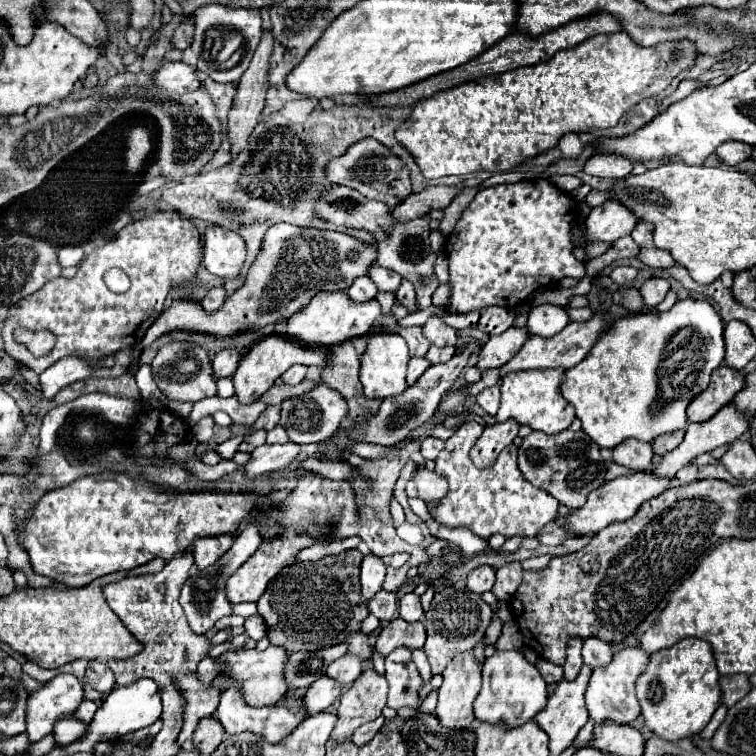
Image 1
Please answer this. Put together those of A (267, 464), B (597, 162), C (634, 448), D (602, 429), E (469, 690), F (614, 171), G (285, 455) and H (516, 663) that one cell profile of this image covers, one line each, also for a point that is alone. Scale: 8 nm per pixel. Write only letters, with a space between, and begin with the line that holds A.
A G
B F
C
D
E
H

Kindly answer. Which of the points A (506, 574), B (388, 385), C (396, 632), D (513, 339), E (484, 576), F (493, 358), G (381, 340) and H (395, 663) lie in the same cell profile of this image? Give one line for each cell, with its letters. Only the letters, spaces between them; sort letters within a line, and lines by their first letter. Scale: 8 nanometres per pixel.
A
B G
C
D F
E
H

